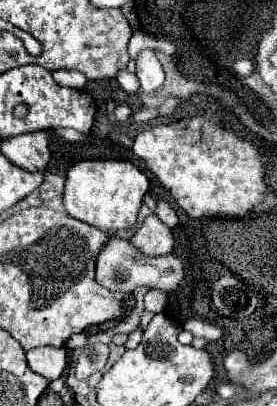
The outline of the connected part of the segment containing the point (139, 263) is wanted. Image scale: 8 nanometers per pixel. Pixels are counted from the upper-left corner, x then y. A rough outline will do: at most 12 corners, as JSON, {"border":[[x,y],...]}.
{"border":[[111,235],[97,257],[109,291],[175,291],[183,263],[175,255],[143,257]]}

